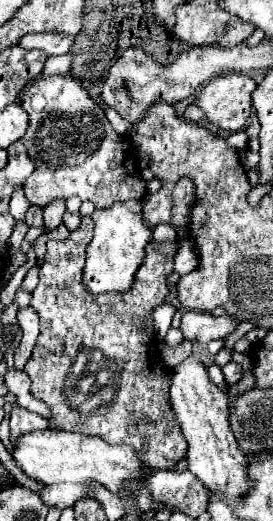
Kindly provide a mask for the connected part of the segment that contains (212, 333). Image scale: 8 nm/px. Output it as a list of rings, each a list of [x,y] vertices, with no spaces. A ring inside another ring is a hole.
[[[188,311],[183,315],[181,332],[183,332],[183,340],[207,344],[209,340],[225,338],[239,324],[239,320],[229,315],[214,317],[211,313]]]

